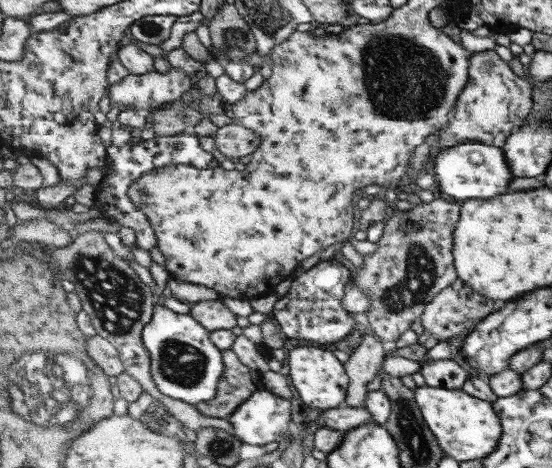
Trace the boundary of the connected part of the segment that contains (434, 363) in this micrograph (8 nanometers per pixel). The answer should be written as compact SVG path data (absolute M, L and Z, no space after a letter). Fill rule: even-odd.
M421 360L425 382L429 386L442 389L461 389L471 375L457 360Z

